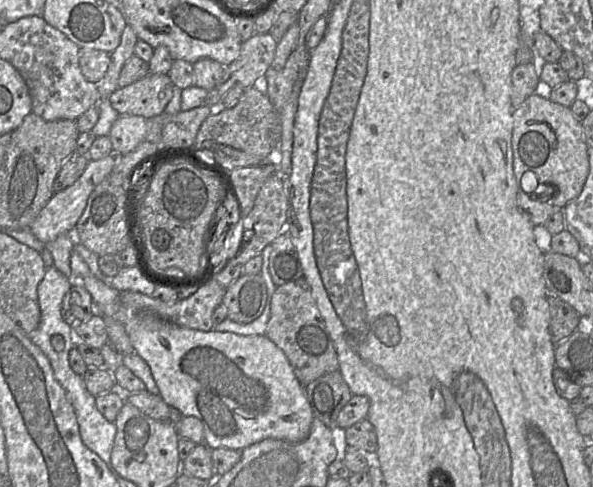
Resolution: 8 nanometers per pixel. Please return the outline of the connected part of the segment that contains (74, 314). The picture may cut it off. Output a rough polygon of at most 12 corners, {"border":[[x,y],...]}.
{"border":[[71,286],[61,316],[71,327],[94,316],[84,287]]}

